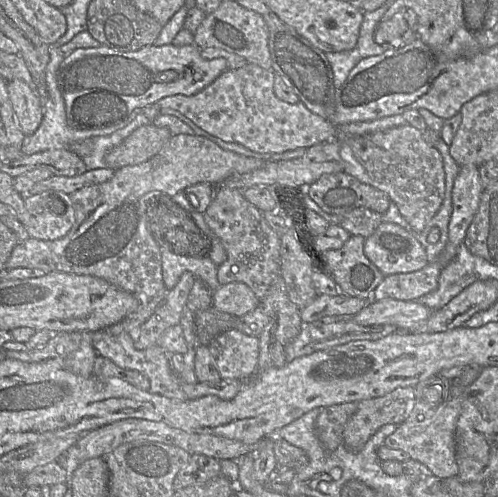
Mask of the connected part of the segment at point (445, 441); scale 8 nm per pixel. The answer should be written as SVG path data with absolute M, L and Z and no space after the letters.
M452 396L441 411L432 418L423 421L406 420L401 423L397 430L385 439L384 445L406 452L411 459L426 465L434 476L440 478L457 477L456 424L460 411L460 397Z

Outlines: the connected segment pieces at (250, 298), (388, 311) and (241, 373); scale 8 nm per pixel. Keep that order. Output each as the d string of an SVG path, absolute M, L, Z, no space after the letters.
M231 282L219 286L212 295L214 308L238 318L253 311L260 304L251 288L243 282Z
M391 298L370 300L352 319L361 326L394 325L397 331L408 332L421 325L432 310L419 301L401 301Z
M231 328L208 346L222 379L246 380L257 374L259 337Z

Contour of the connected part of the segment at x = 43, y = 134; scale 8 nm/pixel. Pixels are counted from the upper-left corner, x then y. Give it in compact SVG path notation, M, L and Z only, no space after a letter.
M52 45L45 71L46 99L43 102L43 119L37 130L26 136L21 147L25 155L49 149L69 148L73 143L81 143L93 137L67 124L65 103L57 82L57 72L63 58L61 47Z

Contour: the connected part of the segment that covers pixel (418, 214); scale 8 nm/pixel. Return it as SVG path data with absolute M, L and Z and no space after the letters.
M409 124L360 136L341 136L337 131L336 140L340 143L343 171L385 192L412 231L422 231L440 208L445 193L443 158L423 139L422 131Z

